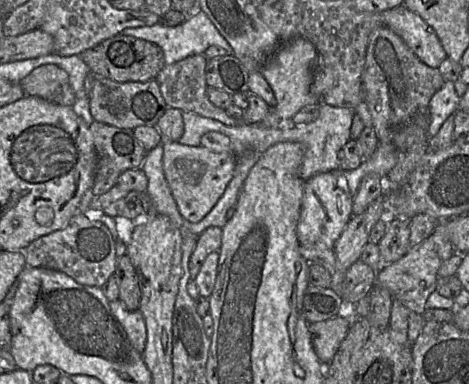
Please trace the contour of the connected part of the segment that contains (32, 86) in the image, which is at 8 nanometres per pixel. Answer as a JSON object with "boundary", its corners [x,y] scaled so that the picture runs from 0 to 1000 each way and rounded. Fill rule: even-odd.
{"boundary":[[[90,167],[45,208],[53,247],[154,279],[164,258],[145,190],[119,167]]]}

